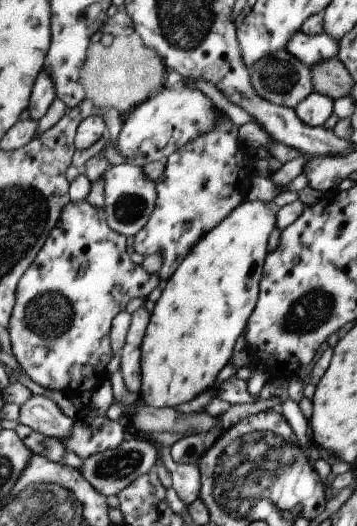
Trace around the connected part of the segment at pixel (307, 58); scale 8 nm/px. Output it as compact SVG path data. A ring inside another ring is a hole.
M298 29L287 41L285 49L305 66L311 67L312 64L318 63L320 60L324 61L329 57L334 57L337 52L337 43L324 32L309 36Z

